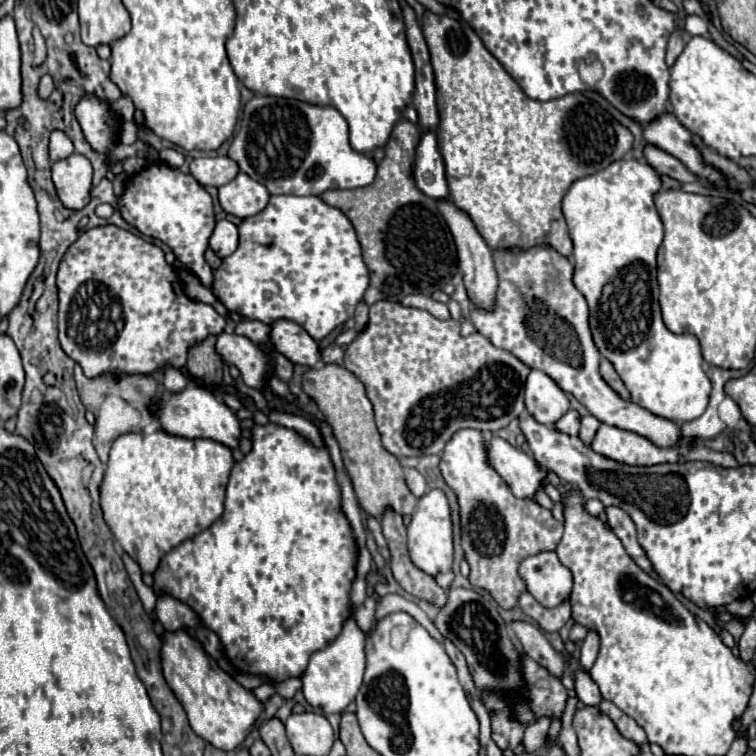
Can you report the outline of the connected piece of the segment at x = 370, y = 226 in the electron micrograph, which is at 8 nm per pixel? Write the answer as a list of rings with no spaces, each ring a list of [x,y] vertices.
[[[401,119],[385,145],[385,157],[377,165],[377,177],[371,185],[349,191],[335,189],[321,195],[325,203],[341,209],[357,231],[363,261],[371,277],[363,297],[367,305],[377,301],[397,303],[411,293],[433,295],[451,283],[457,269],[457,251],[449,227],[443,215],[439,215],[435,201],[423,195],[413,181],[419,135],[421,131],[417,125]]]

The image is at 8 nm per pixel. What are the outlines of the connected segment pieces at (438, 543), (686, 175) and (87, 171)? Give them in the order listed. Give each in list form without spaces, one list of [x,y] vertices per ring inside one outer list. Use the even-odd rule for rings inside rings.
[[[431,489],[423,497],[419,497],[417,509],[411,517],[407,533],[409,533],[411,561],[421,571],[425,571],[427,575],[451,571],[451,565],[453,565],[453,523],[451,523],[449,499],[441,489]]]
[[[645,145],[643,149],[643,157],[645,161],[661,175],[669,175],[673,179],[677,179],[679,183],[689,183],[689,181],[695,181],[697,177],[691,175],[691,171],[687,171],[687,167],[683,167],[683,163],[679,159],[675,159],[673,155],[665,153],[663,149],[655,147],[655,145]]]
[[[73,153],[67,159],[55,161],[51,177],[57,197],[67,209],[83,209],[89,203],[93,169],[87,157]]]

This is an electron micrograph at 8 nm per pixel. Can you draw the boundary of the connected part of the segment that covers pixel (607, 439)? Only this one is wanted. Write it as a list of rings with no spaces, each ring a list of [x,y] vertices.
[[[601,423],[591,449],[607,459],[625,463],[625,465],[659,465],[659,463],[677,463],[679,449],[677,447],[657,447],[647,437],[609,427]]]

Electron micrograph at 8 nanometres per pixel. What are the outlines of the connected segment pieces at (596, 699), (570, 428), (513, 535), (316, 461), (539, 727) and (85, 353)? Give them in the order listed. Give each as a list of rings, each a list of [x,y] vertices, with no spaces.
[[[579,671],[575,675],[575,693],[585,705],[599,705],[601,703],[601,693],[597,683],[589,677],[589,673]]]
[[[569,409],[557,423],[553,423],[553,427],[565,435],[579,435],[579,413]]]
[[[457,431],[447,441],[441,455],[443,463],[439,463],[439,467],[447,485],[453,487],[459,497],[463,527],[461,545],[471,567],[471,585],[489,591],[499,607],[513,609],[517,607],[519,597],[527,591],[527,585],[519,575],[521,561],[541,551],[555,551],[563,535],[563,523],[555,521],[551,511],[543,509],[533,499],[519,499],[511,495],[503,479],[491,471],[483,443],[485,437],[481,431]]]
[[[275,423],[255,425],[251,429],[251,443],[253,443],[251,451],[241,461],[237,461],[231,469],[225,493],[225,513],[211,527],[207,527],[199,535],[183,541],[179,547],[175,547],[163,555],[157,571],[153,573],[153,591],[157,597],[171,595],[171,597],[179,599],[181,603],[185,603],[187,607],[191,607],[197,613],[201,625],[219,635],[225,657],[241,673],[269,677],[275,683],[279,683],[279,681],[285,681],[289,677],[301,677],[307,663],[309,663],[309,657],[315,651],[323,649],[327,643],[331,643],[341,633],[343,623],[349,619],[349,615],[351,615],[351,585],[355,579],[355,565],[357,565],[357,543],[355,543],[353,527],[341,511],[341,487],[337,483],[335,467],[333,467],[331,455],[329,455],[325,445],[315,447],[309,439],[305,439],[297,431],[275,425]]]
[[[539,719],[537,725],[527,727],[527,731],[525,731],[525,747],[527,747],[527,751],[535,753],[535,751],[543,745],[545,735],[547,735],[547,729],[549,729],[549,725],[551,725],[549,721],[551,721],[551,719]]]
[[[117,225],[93,227],[79,233],[59,263],[57,291],[59,343],[63,351],[83,367],[85,375],[101,375],[103,371],[153,373],[165,365],[181,369],[191,343],[199,343],[199,339],[207,335],[221,335],[225,329],[225,319],[211,305],[195,303],[185,295],[161,247]]]

